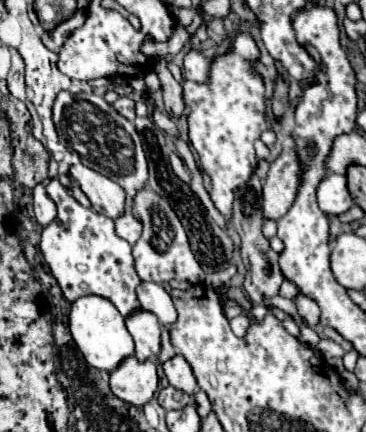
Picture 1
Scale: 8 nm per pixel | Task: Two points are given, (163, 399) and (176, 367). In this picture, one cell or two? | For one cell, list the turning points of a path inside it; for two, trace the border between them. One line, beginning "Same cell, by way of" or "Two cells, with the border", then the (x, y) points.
Two cells, with the border (167, 384), (169, 386), (175, 387), (176, 389), (179, 389), (180, 391), (184, 391), (184, 393), (187, 393), (188, 395), (192, 396)

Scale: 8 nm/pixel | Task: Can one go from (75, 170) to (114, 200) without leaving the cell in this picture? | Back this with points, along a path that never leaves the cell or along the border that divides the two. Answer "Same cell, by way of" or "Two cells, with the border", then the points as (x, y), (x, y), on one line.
Same cell, by way of (96, 182)

